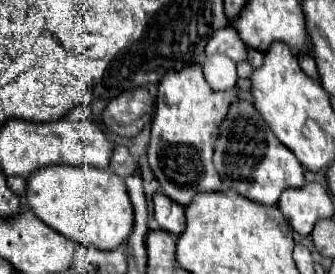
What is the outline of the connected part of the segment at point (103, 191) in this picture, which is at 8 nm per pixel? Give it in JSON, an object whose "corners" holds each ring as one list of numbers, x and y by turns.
{"corners":[[58,164,40,168,28,178,26,198,42,222,74,242,100,250,116,250,128,240,134,226,134,208,128,198,126,182,112,172,108,174,92,166]]}

